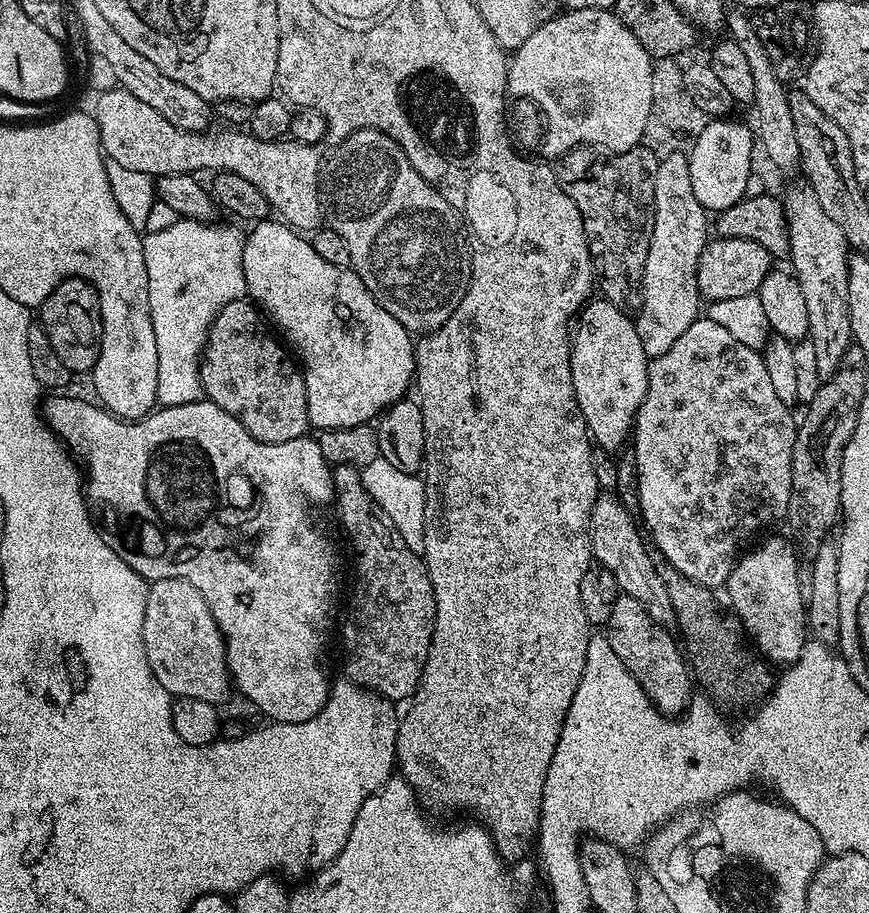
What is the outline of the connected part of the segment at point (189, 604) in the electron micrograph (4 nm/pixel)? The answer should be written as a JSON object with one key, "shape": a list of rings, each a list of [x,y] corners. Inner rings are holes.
{"shape":[[[178,578],[154,580],[148,584],[142,638],[146,658],[169,696],[223,705],[228,688],[230,692],[224,636],[214,622],[206,598],[202,598],[194,585]]]}

